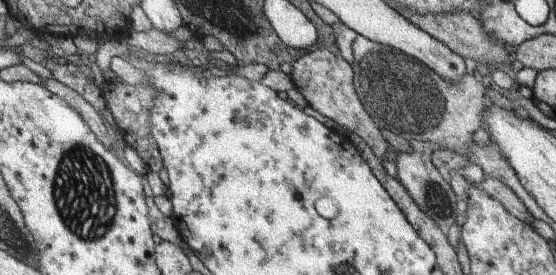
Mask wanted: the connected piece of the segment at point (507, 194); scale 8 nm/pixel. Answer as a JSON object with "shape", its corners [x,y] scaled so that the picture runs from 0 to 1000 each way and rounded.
{"shape":[[[874,644],[871,658],[854,669],[862,687],[871,687],[883,716],[897,727],[901,742],[933,800],[955,815],[960,804],[957,775],[946,745],[933,724],[932,709],[919,680],[908,673],[894,644]]]}

